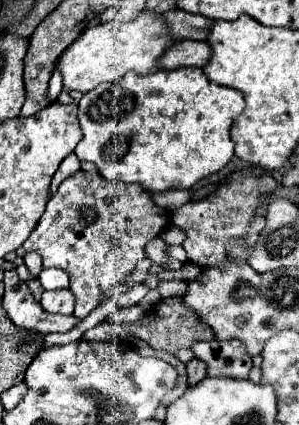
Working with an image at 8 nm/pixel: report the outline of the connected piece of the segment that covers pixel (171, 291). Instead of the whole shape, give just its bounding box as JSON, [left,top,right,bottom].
[157,281,187,297]

